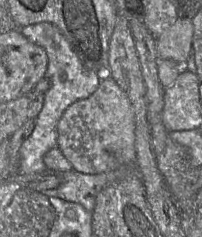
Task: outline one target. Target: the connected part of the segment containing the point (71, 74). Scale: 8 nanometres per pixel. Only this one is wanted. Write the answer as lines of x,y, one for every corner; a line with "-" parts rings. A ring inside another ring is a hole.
41,22
21,27
19,30
29,41
45,49
48,56
45,78
50,81
51,86
44,93
43,107
35,119
33,132
20,148
18,171
20,175
45,174
49,170
43,162
43,157
50,149
58,146
59,120
70,105
90,97
98,88
101,80
96,71
87,69
82,64
65,36
55,25

